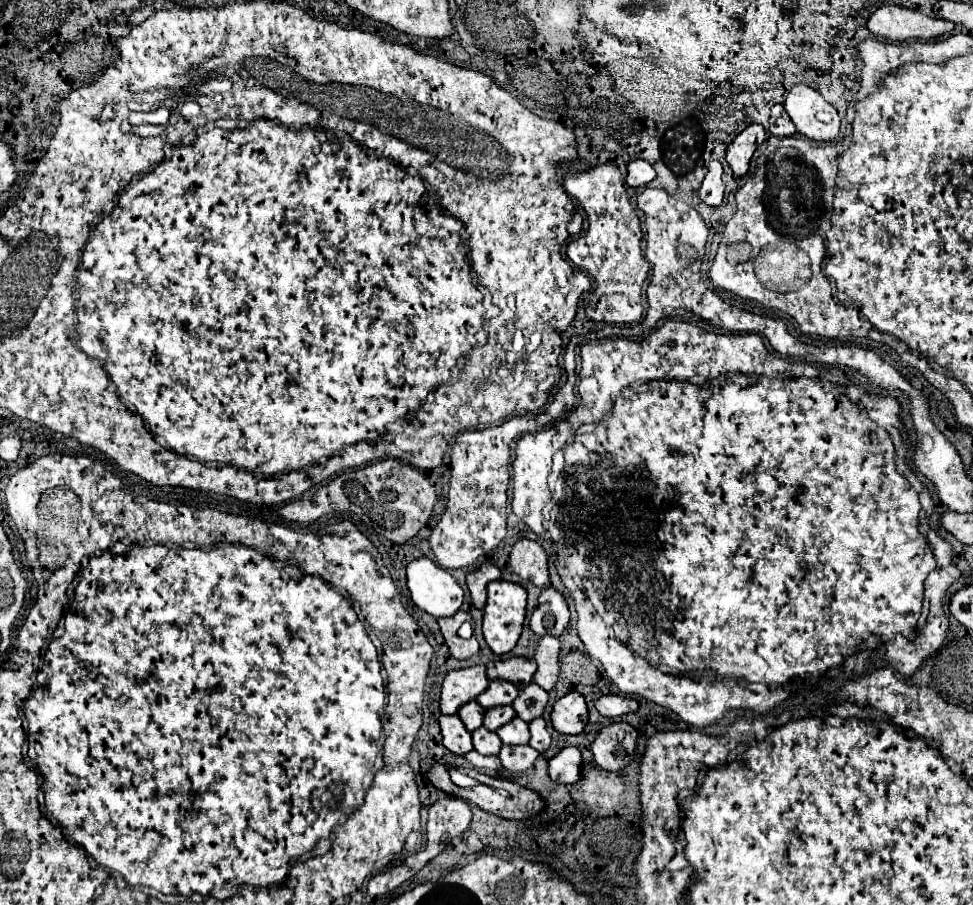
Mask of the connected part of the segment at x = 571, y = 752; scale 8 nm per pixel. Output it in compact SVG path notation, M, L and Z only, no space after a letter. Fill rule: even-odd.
M566 746L548 762L548 772L550 778L558 784L574 784L580 780L580 766L580 750L576 746Z

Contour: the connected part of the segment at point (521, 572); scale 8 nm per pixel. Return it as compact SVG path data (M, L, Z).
M522 538L512 546L510 566L520 578L524 578L536 586L546 586L550 580L548 556L546 556L544 548L530 538Z

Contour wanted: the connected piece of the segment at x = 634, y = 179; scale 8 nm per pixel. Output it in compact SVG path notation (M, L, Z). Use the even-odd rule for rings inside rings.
M634 160L628 164L628 176L626 176L626 184L632 188L640 188L648 182L652 182L656 178L656 170L644 162L644 160Z

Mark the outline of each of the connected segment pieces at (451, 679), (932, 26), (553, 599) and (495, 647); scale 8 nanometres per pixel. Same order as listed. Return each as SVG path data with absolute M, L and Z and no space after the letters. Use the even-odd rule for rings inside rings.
M482 664L448 672L442 684L440 712L456 714L462 704L482 694L486 686L488 686L488 678L486 678L486 668Z
M882 6L868 18L868 30L874 36L890 40L930 40L952 32L954 24L948 20L934 20L918 10L902 6Z
M548 586L542 590L538 598L538 606L530 617L530 628L538 636L544 636L544 634L560 636L568 624L568 618L570 618L570 612L564 596L556 588Z
M508 580L488 584L488 602L484 606L484 640L494 654L510 652L522 632L526 616L526 588Z

